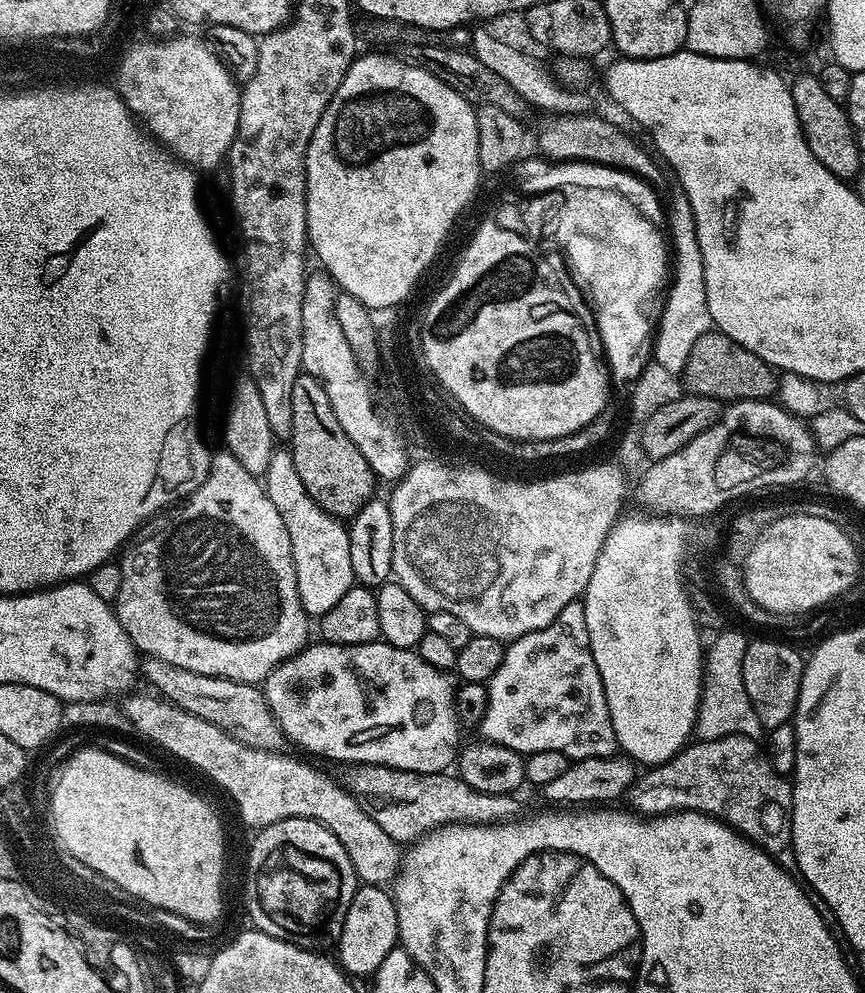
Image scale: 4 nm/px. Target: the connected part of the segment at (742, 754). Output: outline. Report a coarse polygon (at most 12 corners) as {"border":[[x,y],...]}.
{"border":[[745,736],[696,740],[630,789],[651,818],[705,812],[769,854],[792,785]]}

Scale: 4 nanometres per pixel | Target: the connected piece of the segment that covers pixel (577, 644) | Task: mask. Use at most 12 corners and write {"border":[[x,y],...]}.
{"border":[[583,603],[511,641],[479,735],[617,751]]}

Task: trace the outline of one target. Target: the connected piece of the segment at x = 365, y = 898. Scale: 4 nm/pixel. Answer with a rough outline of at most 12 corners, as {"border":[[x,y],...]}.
{"border":[[361,883],[340,940],[349,977],[375,976],[398,946],[398,910],[387,887]]}

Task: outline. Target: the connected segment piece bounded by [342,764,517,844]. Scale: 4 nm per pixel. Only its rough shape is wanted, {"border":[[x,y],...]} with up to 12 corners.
{"border":[[351,765],[343,785],[399,844],[513,819],[515,795],[450,772]]}

